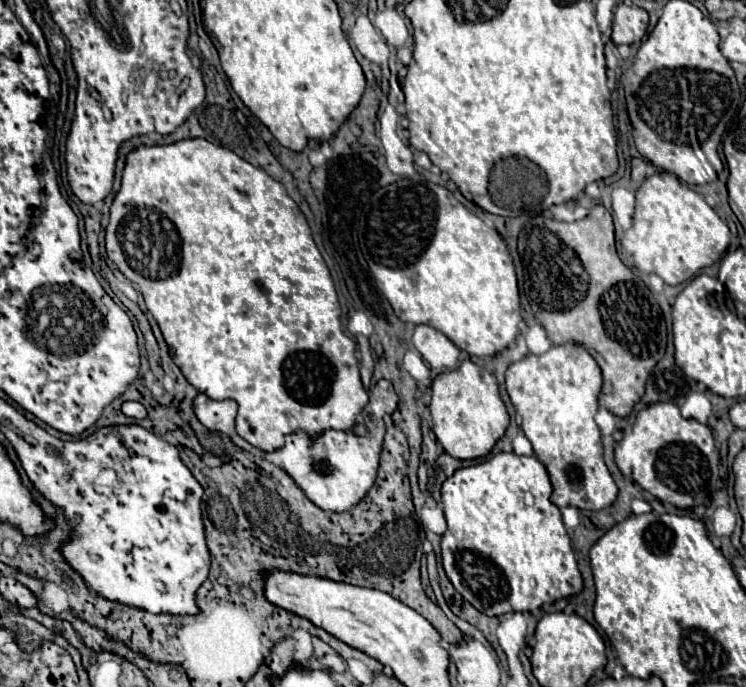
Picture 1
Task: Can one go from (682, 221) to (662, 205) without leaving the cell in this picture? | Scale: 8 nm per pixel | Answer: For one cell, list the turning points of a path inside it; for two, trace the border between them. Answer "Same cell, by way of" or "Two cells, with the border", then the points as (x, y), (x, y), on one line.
Same cell, by way of (672, 210)

